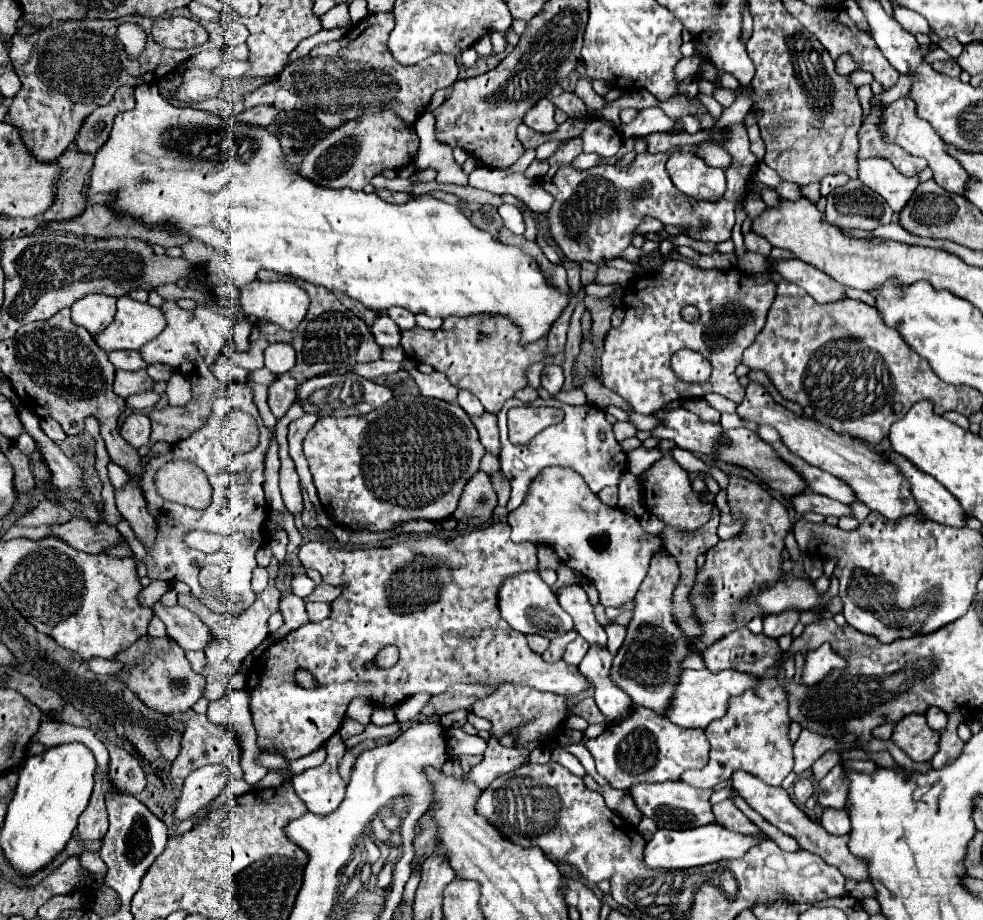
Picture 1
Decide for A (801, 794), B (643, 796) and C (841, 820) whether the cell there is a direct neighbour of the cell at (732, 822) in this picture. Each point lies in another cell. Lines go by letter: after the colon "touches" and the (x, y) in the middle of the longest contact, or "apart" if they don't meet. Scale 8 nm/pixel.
A: apart
B: touches (713, 814)
C: apart

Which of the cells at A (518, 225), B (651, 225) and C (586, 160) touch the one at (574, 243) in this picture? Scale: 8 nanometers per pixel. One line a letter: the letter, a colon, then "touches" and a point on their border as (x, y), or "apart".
A: apart
B: touches (644, 218)
C: touches (578, 155)

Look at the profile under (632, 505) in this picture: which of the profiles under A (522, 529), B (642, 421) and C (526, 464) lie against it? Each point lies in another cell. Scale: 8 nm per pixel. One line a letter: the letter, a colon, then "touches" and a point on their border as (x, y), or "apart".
A: touches (627, 513)
B: apart
C: touches (620, 478)

